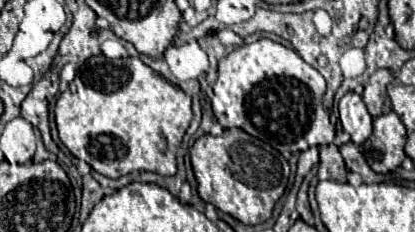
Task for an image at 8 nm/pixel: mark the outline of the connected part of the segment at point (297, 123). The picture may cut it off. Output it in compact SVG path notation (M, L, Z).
M259 39L235 47L219 61L219 77L213 86L211 105L223 129L239 127L267 141L281 153L285 153L285 149L299 153L329 145L335 139L335 127L329 121L329 113L323 109L325 87L323 75L305 63L293 49L271 39Z

